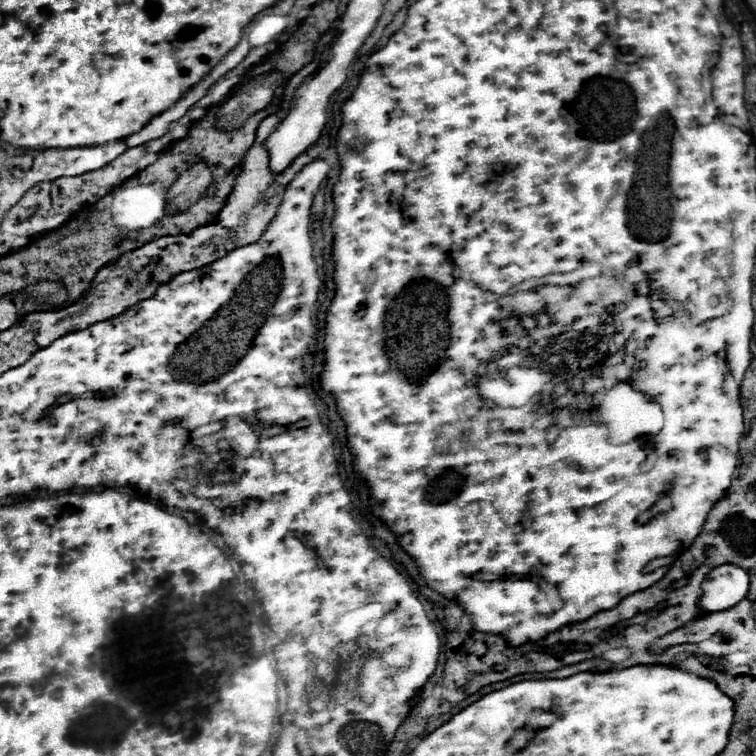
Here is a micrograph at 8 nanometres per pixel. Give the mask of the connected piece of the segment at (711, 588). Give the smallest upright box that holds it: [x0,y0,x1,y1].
[700,564,750,612]

